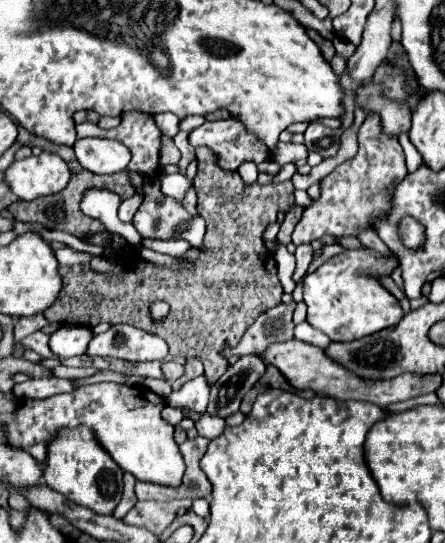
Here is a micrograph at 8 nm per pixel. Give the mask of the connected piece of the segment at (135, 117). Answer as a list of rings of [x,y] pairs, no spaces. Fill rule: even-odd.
[[[125,112],[121,124],[113,130],[101,130],[97,124],[83,122],[77,124],[77,138],[101,136],[115,138],[131,150],[129,170],[137,170],[145,178],[155,178],[159,174],[161,160],[161,130],[155,126],[155,120],[145,112]]]

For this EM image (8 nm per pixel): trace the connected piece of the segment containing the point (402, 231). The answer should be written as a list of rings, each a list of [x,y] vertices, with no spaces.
[[[411,216],[403,218],[403,224],[399,224],[399,238],[403,240],[405,248],[421,248],[425,240],[425,228],[417,220],[411,220]]]

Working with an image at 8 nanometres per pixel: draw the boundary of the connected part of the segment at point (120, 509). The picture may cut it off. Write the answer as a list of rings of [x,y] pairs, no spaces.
[[[125,474],[125,490],[123,490],[123,498],[121,498],[121,504],[115,508],[115,516],[117,518],[123,518],[137,502],[135,498],[135,492],[133,492],[133,486],[135,486],[135,478],[131,474]]]

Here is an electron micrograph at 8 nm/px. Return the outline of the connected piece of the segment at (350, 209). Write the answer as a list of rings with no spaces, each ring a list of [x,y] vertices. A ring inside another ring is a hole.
[[[369,116],[359,128],[357,156],[339,164],[321,180],[321,196],[303,212],[303,218],[293,232],[293,244],[299,246],[325,234],[355,236],[361,228],[371,228],[371,218],[381,216],[391,208],[391,192],[405,176],[407,166],[401,144],[381,132],[379,118]]]

